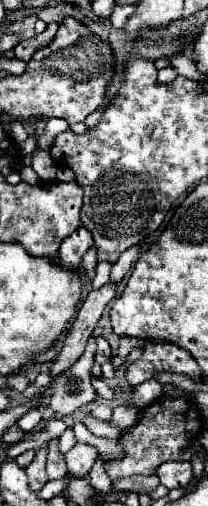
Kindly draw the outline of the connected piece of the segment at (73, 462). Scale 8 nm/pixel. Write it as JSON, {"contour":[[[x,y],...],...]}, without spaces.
{"contour":[[[76,443],[68,453],[64,453],[68,473],[74,477],[84,477],[92,469],[94,459],[96,459],[96,447],[84,443]]]}

